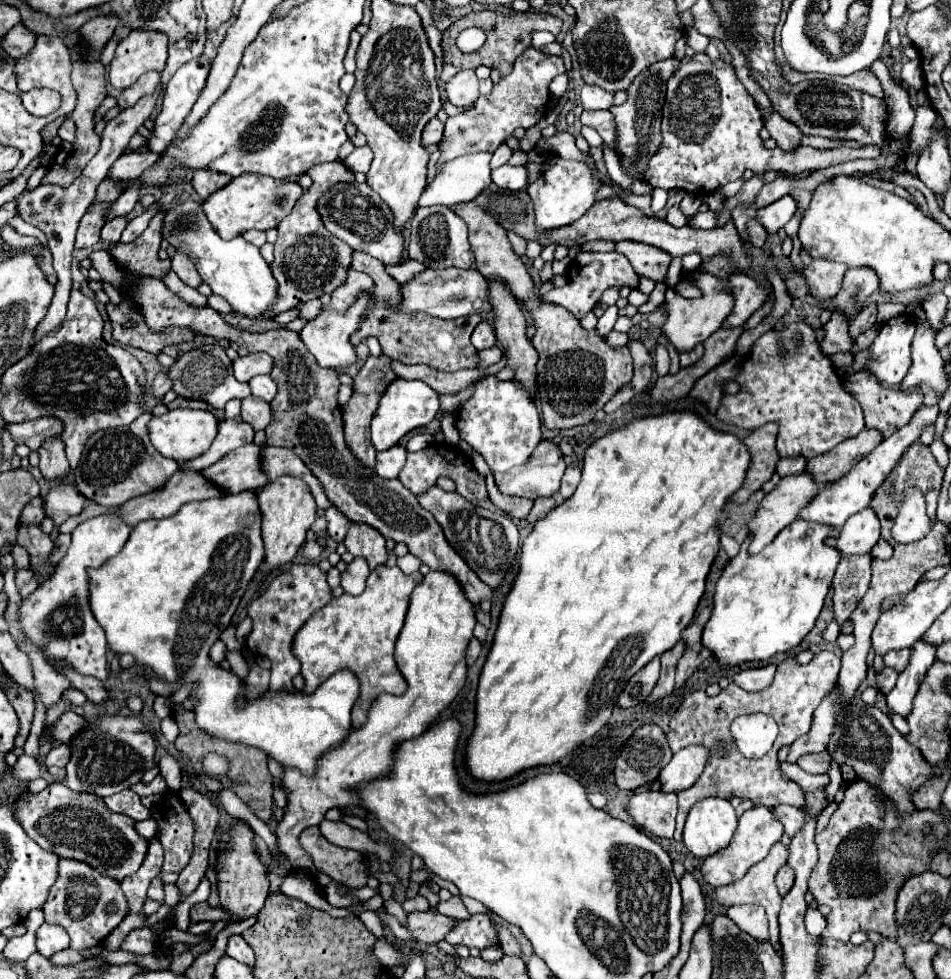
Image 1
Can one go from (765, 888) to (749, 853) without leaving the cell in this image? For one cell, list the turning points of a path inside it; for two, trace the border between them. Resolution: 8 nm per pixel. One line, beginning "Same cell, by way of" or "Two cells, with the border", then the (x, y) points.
Two cells, with the border (716, 887), (727, 886), (741, 880), (758, 862), (761, 862), (768, 856), (774, 844), (781, 842)

